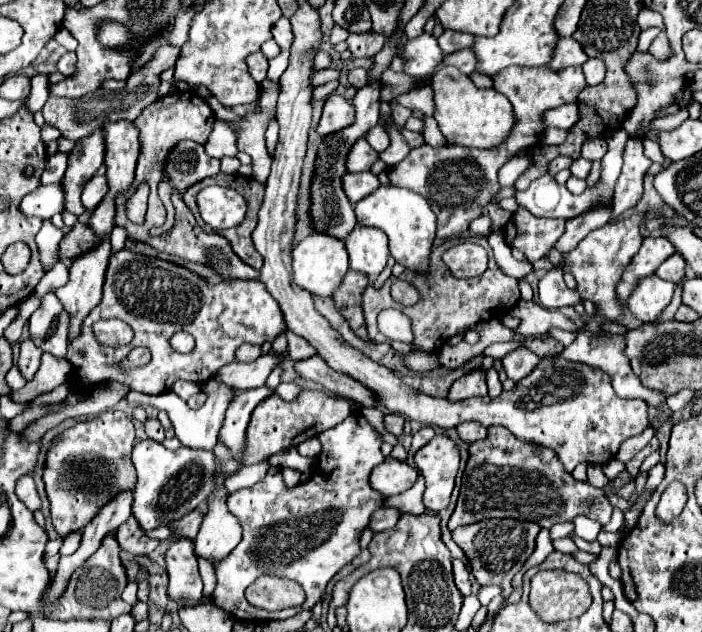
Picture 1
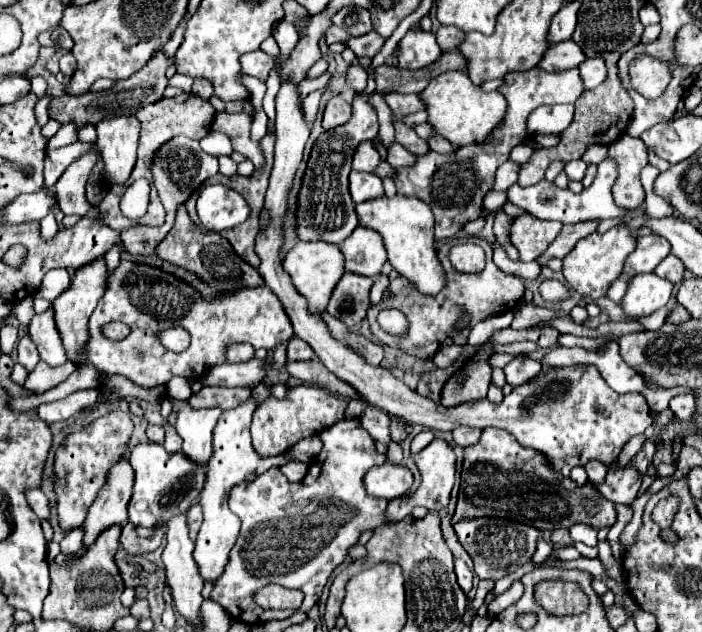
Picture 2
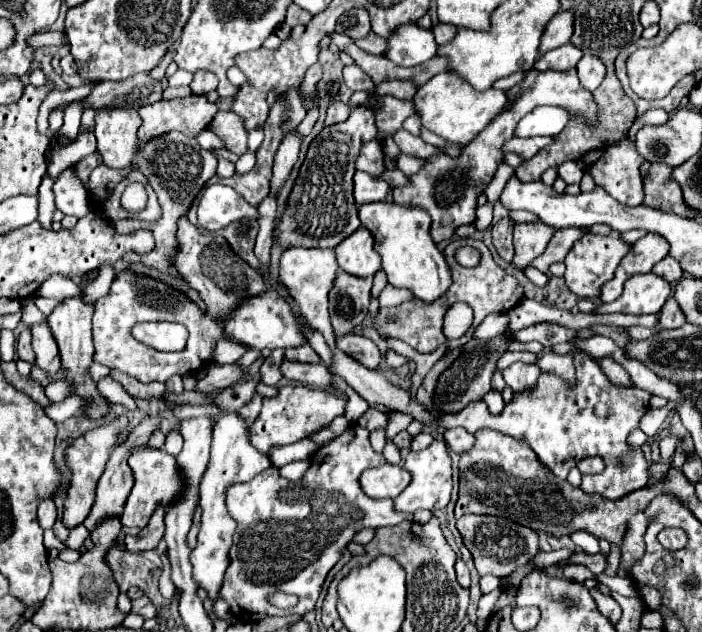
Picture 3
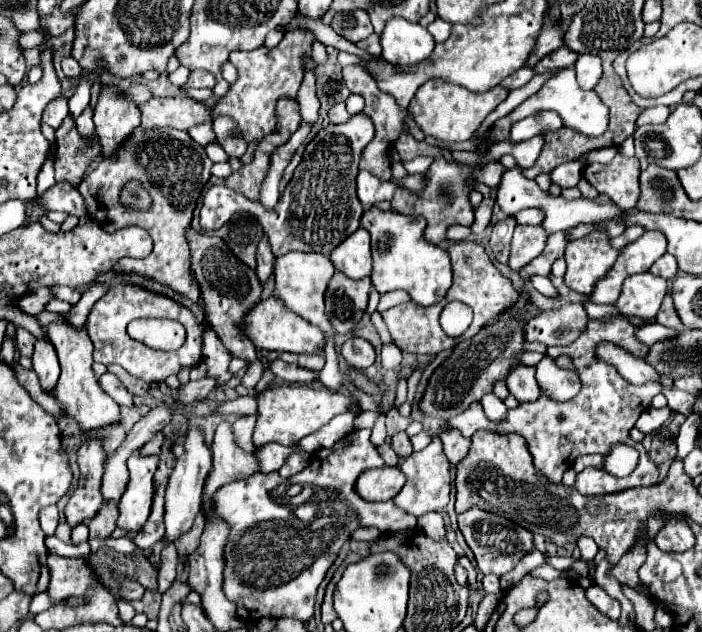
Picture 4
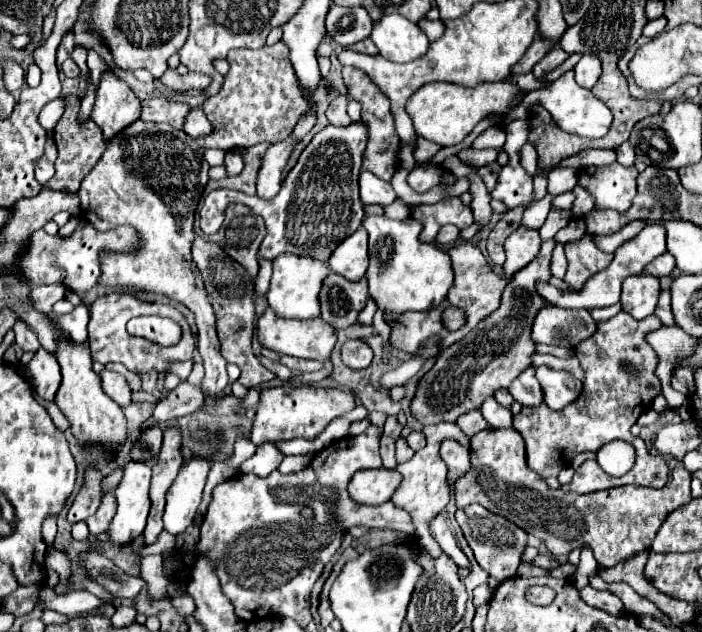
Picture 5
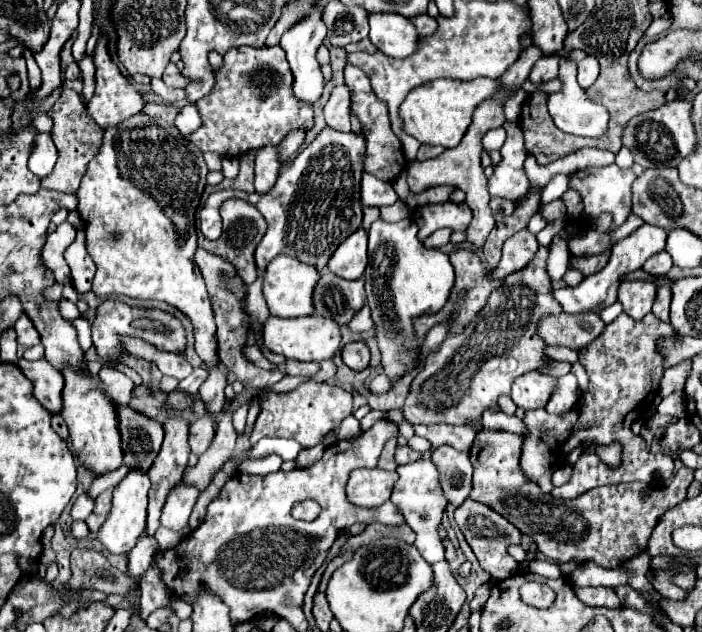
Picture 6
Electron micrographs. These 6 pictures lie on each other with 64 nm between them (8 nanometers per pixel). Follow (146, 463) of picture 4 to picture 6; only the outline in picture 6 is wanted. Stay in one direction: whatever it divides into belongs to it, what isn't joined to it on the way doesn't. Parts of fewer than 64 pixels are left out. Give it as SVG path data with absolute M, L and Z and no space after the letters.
M130 470L126 478L114 488L114 500L110 516L106 518L104 526L98 532L98 540L112 552L112 554L124 554L136 546L136 536L144 532L146 528L146 506L148 506L148 488L150 478L146 472Z

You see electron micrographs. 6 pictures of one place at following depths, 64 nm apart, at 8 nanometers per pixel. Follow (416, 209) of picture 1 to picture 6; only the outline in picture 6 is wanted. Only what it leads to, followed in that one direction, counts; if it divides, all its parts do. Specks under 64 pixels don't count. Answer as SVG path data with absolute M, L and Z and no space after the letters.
M378 218L368 230L368 268L366 294L376 328L376 340L382 352L384 372L392 378L408 374L416 366L420 340L414 336L412 320L422 314L438 312L454 286L454 268L448 254L426 248L418 238L418 228L412 218L400 222L384 222Z

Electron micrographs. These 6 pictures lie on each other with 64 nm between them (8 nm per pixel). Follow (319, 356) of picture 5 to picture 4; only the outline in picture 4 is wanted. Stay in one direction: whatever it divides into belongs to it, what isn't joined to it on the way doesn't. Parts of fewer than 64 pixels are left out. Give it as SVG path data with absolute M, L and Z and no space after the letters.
M274 296L260 300L246 316L244 316L244 324L240 324L240 330L244 332L244 336L248 336L252 340L252 344L258 350L276 350L276 352L314 352L318 354L326 340L320 328L308 324L306 320L302 320L300 316L296 316L294 312L288 312L288 308L284 308L284 304L280 304L280 300L276 300Z

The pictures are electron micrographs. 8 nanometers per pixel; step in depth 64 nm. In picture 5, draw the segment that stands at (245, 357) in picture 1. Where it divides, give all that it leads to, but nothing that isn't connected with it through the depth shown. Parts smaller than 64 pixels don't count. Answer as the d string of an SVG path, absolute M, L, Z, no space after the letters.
M136 120L130 124L124 132L120 132L116 138L112 138L106 146L106 152L96 162L96 166L90 170L90 174L82 180L78 196L82 200L82 214L92 226L100 232L106 232L106 228L116 228L116 224L128 224L134 226L140 232L140 244L144 242L144 250L136 256L132 254L104 254L102 256L102 276L100 284L108 286L136 286L150 292L166 294L182 304L186 304L198 324L198 352L206 366L206 376L202 380L202 390L210 398L220 398L222 390L228 384L226 374L226 360L220 354L220 342L216 336L214 326L214 312L208 302L202 276L192 260L192 240L196 238L192 230L194 212L200 202L200 196L204 192L204 186L208 182L208 162L204 160L204 150L196 144L194 138L190 138L184 130L176 130L168 124L150 124Z

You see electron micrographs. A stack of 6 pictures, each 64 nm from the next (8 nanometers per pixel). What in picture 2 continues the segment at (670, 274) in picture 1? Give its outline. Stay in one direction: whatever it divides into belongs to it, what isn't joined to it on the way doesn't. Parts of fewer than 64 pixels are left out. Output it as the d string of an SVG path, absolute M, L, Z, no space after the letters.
M670 254L670 256L664 258L664 262L660 262L660 264L656 266L654 272L656 272L660 278L666 278L666 280L678 284L678 282L682 282L682 278L684 278L684 270L686 270L686 268L684 268L682 260L676 258L674 254Z

